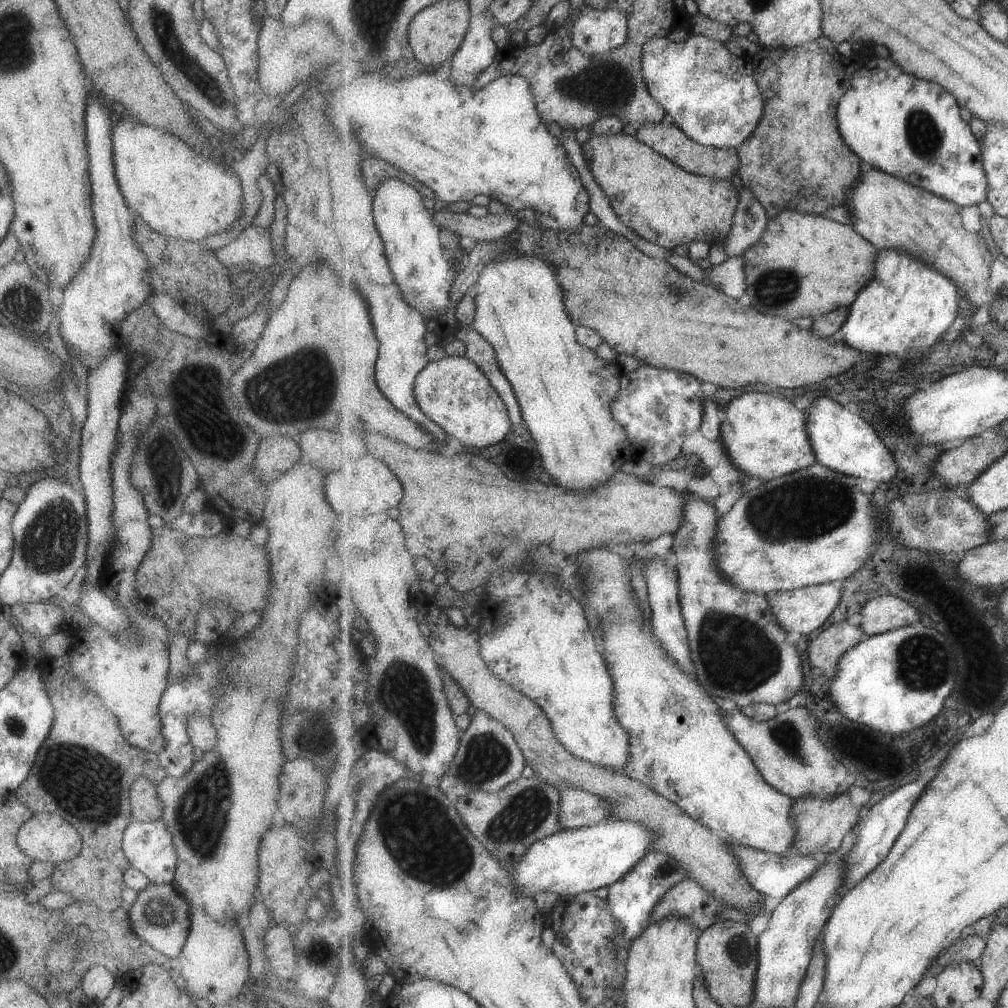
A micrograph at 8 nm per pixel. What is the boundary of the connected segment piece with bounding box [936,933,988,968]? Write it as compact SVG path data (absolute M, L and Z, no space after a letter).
M975 933L964 935L953 943L945 954L941 954L936 962L939 962L939 966L947 968L947 965L953 964L953 962L980 961L987 944L988 939L981 938L981 936L977 936Z

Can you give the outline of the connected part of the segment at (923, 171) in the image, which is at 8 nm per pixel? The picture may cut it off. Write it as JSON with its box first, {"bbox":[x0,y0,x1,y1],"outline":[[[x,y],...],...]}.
{"bbox":[837,42,989,207],"outline":[[[863,42],[851,45],[852,60],[858,65],[857,71],[849,92],[845,92],[837,106],[837,128],[843,140],[868,167],[903,178],[909,184],[920,186],[961,207],[985,202],[989,194],[989,177],[985,170],[983,150],[979,140],[975,141],[975,132],[969,129],[969,122],[961,118],[961,106],[955,96],[937,84],[907,74],[889,54],[887,58],[876,56],[876,46]]]}

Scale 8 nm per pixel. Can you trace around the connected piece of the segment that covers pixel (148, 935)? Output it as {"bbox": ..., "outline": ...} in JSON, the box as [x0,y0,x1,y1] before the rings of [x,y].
{"bbox":[127,883,189,961],"outline":[[[149,883],[143,890],[136,891],[136,899],[127,907],[129,924],[135,936],[153,950],[161,952],[166,957],[176,961],[177,954],[181,952],[187,934],[189,934],[189,903],[175,887],[174,884]]]}

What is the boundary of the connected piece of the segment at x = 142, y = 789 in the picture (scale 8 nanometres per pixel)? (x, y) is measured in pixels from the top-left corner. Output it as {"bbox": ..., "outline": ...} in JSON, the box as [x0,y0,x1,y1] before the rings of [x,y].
{"bbox":[129,778,162,822],"outline":[[[136,778],[129,789],[132,820],[151,822],[160,819],[162,803],[157,797],[154,785],[147,778]]]}

